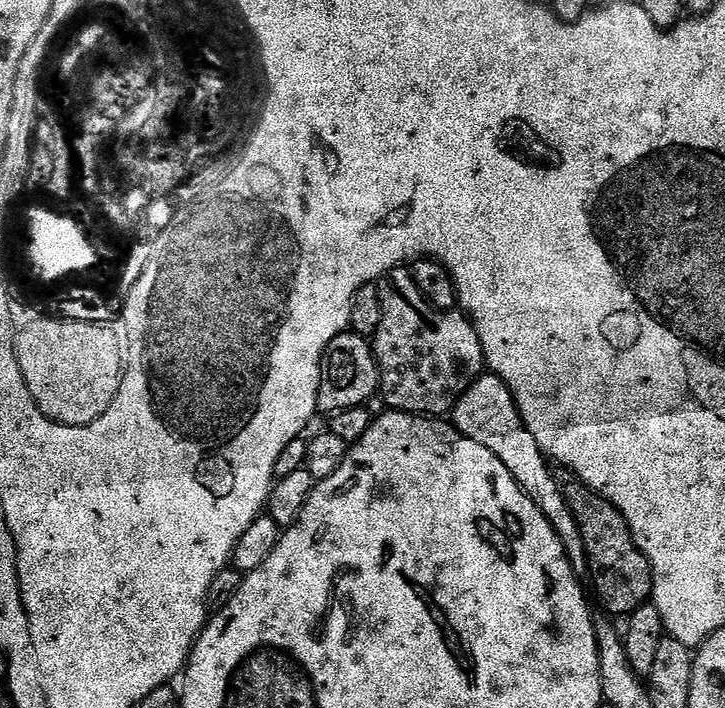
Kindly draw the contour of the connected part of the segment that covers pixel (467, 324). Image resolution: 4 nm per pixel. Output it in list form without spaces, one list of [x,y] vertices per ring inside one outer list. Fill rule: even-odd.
[[[407,267],[395,268],[378,281],[382,326],[371,337],[380,371],[379,395],[394,412],[444,418],[485,371],[480,335],[463,311],[439,312],[418,290]]]

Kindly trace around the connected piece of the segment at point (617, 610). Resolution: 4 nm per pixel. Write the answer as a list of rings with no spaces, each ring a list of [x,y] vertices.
[[[564,470],[559,473],[560,493],[564,495],[570,514],[574,514],[574,522],[578,522],[578,530],[582,534],[582,542],[586,550],[588,571],[586,579],[592,583],[591,595],[612,616],[626,618],[634,610],[649,603],[652,599],[652,567],[648,559],[638,550],[632,537],[632,531],[622,518],[622,514],[613,504],[606,502],[594,490],[577,482],[572,473]]]

